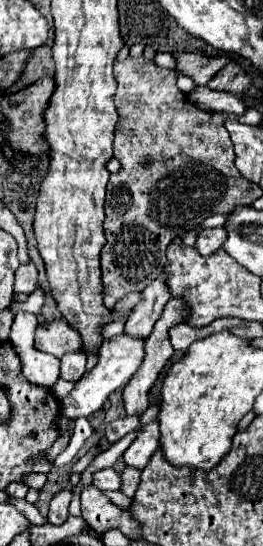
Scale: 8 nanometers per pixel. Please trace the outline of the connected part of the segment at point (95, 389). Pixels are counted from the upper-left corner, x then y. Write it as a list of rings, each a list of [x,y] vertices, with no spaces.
[[[117,334],[115,338],[107,340],[101,344],[101,350],[99,350],[99,362],[97,366],[87,372],[73,388],[73,392],[65,398],[61,398],[61,412],[63,416],[67,418],[79,418],[79,416],[85,416],[89,418],[93,412],[97,412],[109,398],[109,394],[113,390],[117,390],[119,386],[127,384],[131,380],[131,376],[137,372],[137,368],[141,366],[143,358],[145,358],[145,338],[135,338],[135,336],[129,336],[129,334]]]

